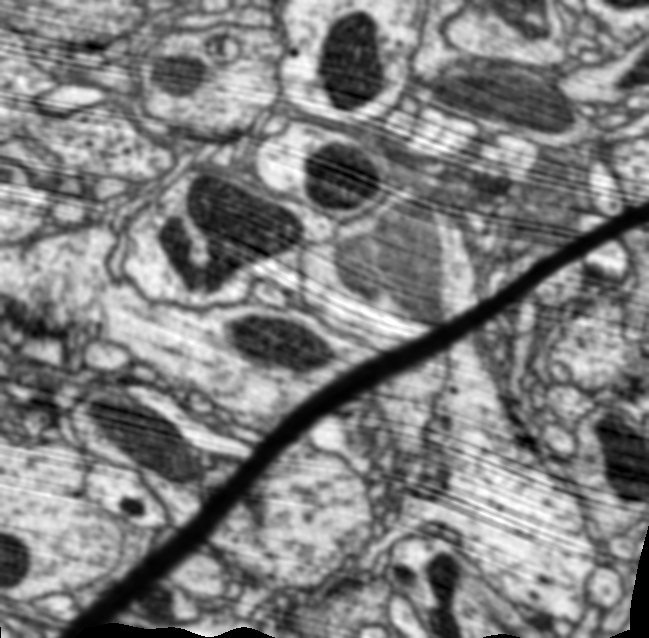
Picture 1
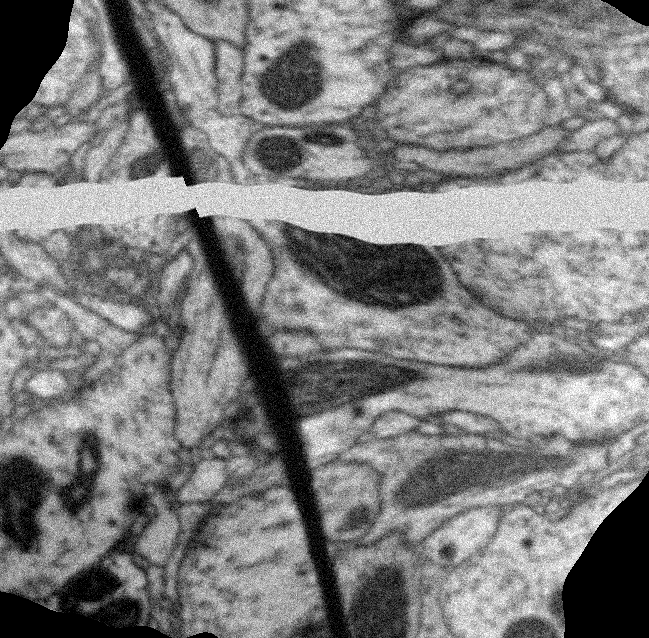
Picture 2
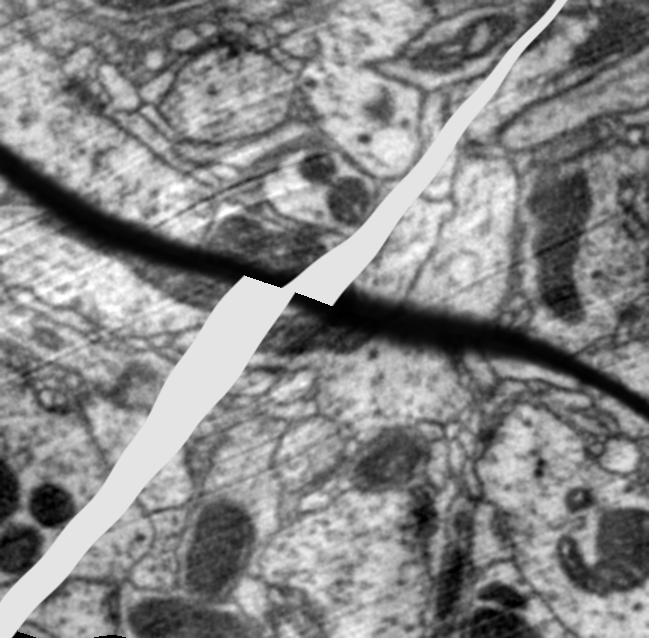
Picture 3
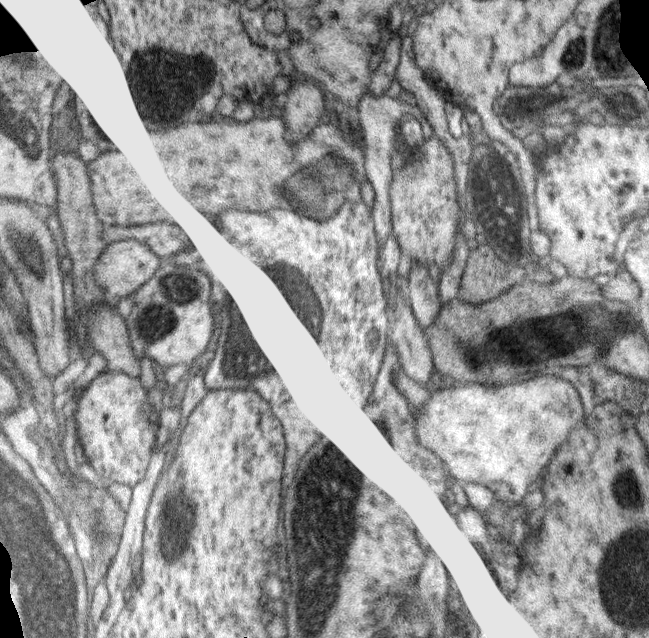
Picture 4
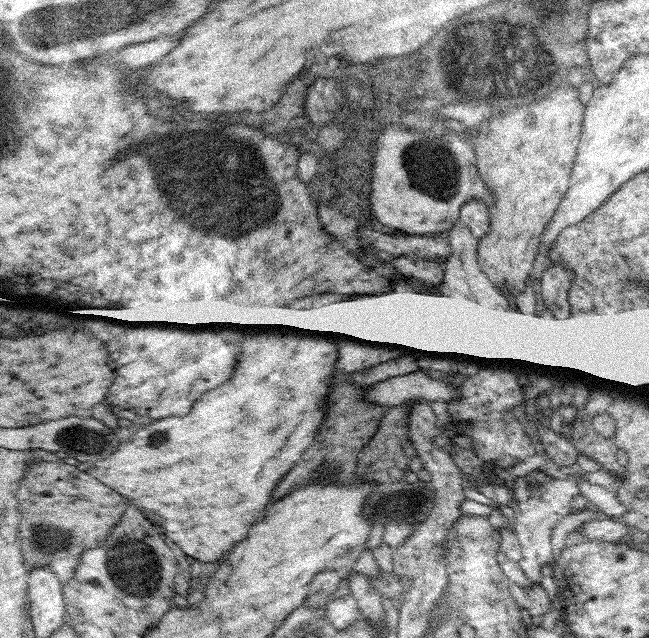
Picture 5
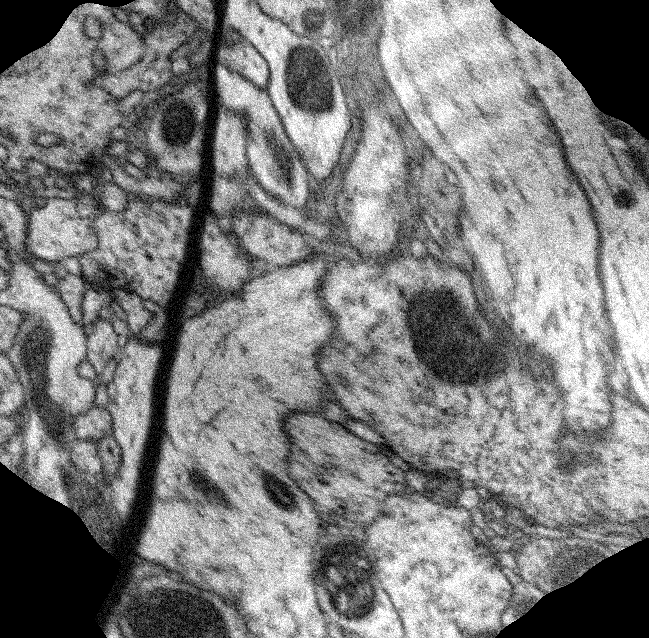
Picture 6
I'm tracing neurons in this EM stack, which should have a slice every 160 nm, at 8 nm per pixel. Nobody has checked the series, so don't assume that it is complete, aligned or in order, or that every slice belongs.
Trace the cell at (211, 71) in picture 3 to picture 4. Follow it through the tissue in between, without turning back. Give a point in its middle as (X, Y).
(109, 410)

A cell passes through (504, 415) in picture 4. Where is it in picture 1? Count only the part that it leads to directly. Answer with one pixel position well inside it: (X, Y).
(119, 489)

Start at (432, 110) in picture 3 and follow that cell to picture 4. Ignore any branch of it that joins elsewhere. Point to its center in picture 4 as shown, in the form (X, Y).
(162, 238)

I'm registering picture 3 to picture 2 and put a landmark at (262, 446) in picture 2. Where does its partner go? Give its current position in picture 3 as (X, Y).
(408, 406)

